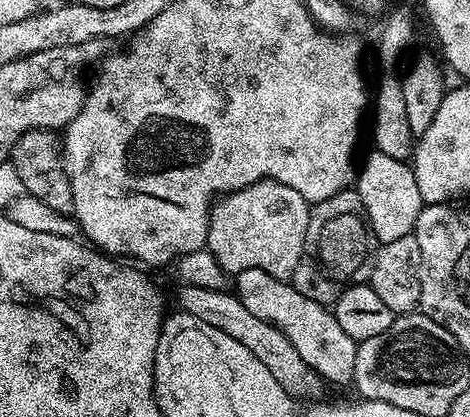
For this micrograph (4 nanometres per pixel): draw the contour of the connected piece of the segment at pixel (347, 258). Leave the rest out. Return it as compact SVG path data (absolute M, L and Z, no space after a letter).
M346 190L310 207L305 249L291 281L293 288L326 306L336 304L341 291L350 284L368 281L373 269L375 240L365 219L365 207L355 190Z

